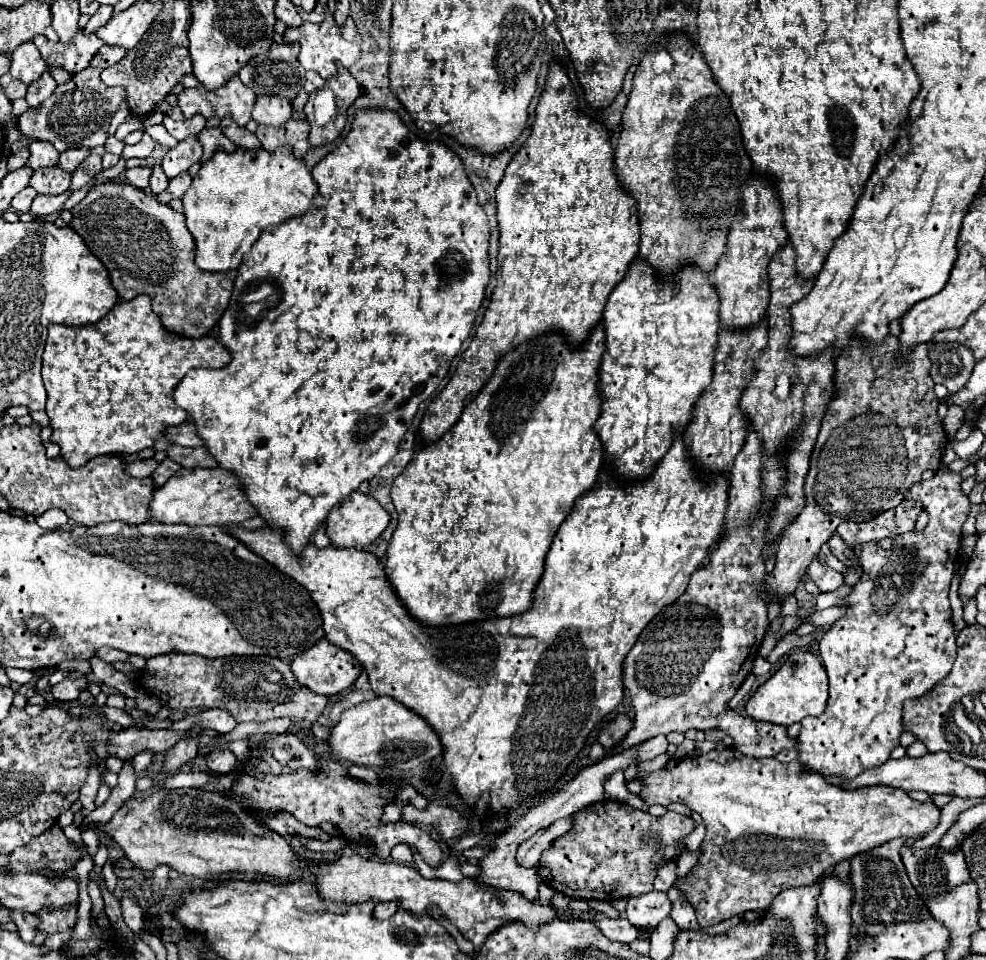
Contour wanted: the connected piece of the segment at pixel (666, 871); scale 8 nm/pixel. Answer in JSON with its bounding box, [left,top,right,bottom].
[654,861,677,892]

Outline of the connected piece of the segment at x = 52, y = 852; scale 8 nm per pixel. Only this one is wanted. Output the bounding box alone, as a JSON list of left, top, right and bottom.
[9,823,87,883]

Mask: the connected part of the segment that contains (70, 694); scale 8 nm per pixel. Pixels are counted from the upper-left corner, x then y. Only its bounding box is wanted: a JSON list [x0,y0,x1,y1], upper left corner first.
[51,679,87,701]

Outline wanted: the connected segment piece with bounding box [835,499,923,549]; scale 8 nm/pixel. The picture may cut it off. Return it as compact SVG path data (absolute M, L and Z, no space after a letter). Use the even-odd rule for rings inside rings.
M905 499L897 507L883 511L881 515L873 517L871 521L841 523L841 527L837 527L835 535L839 535L849 549L853 549L855 545L863 545L863 543L877 543L887 537L895 537L895 535L913 531L921 509L923 509L923 505L919 501Z

